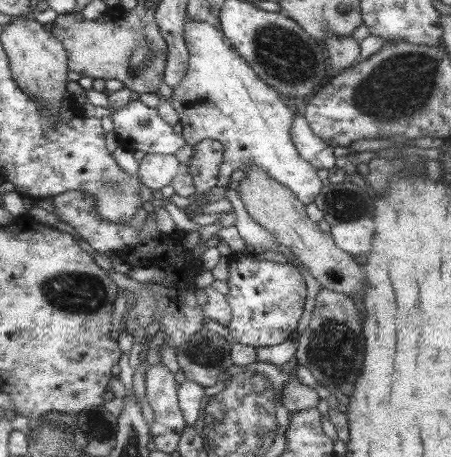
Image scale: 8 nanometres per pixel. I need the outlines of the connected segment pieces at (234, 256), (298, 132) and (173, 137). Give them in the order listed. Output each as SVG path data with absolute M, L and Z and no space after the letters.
M248 252L231 253L228 262L228 293L225 299L231 309L228 324L229 340L235 344L257 347L275 346L288 340L303 312L305 282L289 264L276 264L257 259Z
M298 107L294 115L294 122L291 123L290 136L303 160L309 161L317 169L326 168L329 170L335 168L334 160L336 157L333 156L332 147L327 146L311 132Z
M139 99L129 101L123 108L111 112L113 129L120 132L118 137L121 147L128 151L141 150L145 153L159 153L162 155L175 154L177 149L185 145L183 137L171 129L172 126L165 123L154 108L145 106Z

